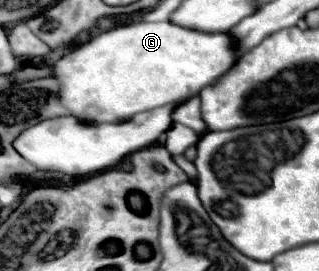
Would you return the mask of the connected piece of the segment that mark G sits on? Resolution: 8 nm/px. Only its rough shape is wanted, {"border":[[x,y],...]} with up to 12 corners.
{"border":[[171,22],[101,32],[51,66],[103,124],[197,96],[229,36]]}

